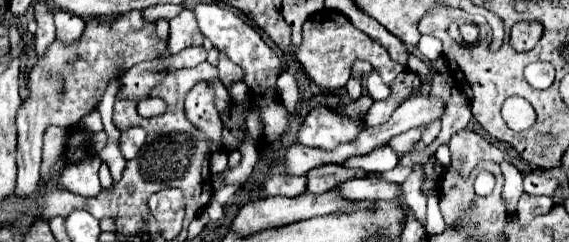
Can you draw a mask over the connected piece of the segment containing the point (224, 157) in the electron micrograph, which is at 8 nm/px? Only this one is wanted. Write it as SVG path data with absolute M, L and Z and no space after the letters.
M218 150L212 154L210 158L210 172L216 174L216 172L222 172L228 168L228 154L224 150Z

